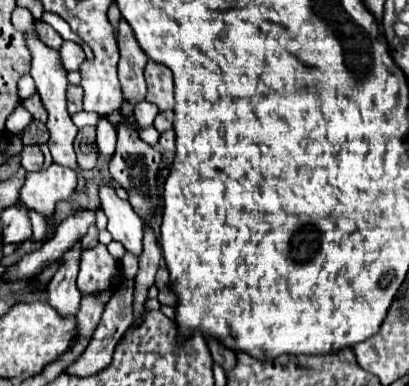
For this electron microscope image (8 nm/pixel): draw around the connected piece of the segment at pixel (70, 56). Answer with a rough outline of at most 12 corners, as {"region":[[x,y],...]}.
{"region":[[73,41],[59,49],[68,72],[77,71],[85,61],[85,51]]}

